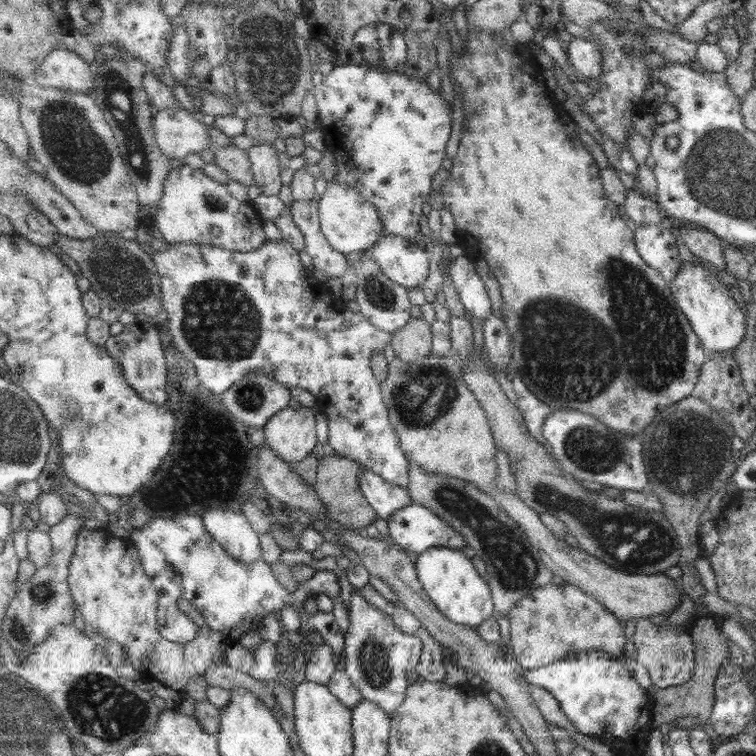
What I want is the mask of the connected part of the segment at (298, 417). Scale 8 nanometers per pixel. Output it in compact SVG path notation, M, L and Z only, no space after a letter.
M309 407L284 408L263 429L265 443L292 465L305 461L317 446L315 410Z

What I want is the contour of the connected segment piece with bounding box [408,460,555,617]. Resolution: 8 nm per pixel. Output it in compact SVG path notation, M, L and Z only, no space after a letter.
M410 460L408 492L414 503L434 511L466 539L476 556L485 560L486 580L494 595L495 617L498 614L508 615L524 596L531 594L537 587L553 582L554 572L543 563L538 548L530 542L519 524L489 494L473 486L472 482L428 473Z

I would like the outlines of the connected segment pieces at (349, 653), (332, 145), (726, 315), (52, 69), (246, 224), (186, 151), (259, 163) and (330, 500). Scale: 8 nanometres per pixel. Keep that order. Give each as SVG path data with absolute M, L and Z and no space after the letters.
M354 587L350 598L349 621L350 625L344 636L344 671L362 691L365 700L376 702L392 718L406 700L411 684L407 672L417 670L424 644L415 636L403 634L397 628L394 618L374 607Z
M337 64L334 69L331 70L324 77L324 81L316 86L315 96L319 107L319 124L321 131L325 134L325 144L327 148L335 154L337 158L338 173L335 180L341 184L347 183L349 186L354 186L361 194L370 200L380 212L382 223L384 224L384 236L395 235L404 236L407 240L414 241L421 230L419 226L419 220L423 216L423 204L427 202L429 194L431 194L431 184L433 184L433 176L441 170L443 166L443 160L447 159L447 144L449 144L449 138L451 138L451 132L453 132L453 118L451 118L451 112L445 98L441 96L441 92L433 90L429 86L427 80L419 80L419 78L413 78L413 76L407 76L407 74L399 74L398 72L379 72L375 68L369 68L369 64L350 65Z
M681 261L675 278L668 286L675 304L689 321L706 352L731 352L741 342L745 332L746 308L743 304L736 303L728 287L719 282L716 275L700 264Z
M65 48L58 49L47 56L32 81L60 90L92 93L95 86L93 69L94 66L87 64L79 54Z
M183 164L173 169L166 178L162 199L157 204L155 226L169 244L195 243L226 247L227 250L253 251L268 242L263 232L263 219L249 201L237 200L229 193L226 184L220 184L202 169Z
M171 107L165 110L156 111L154 117L154 129L159 149L169 159L185 160L190 155L201 154L203 151L215 151L211 144L212 136L201 121L198 121L191 113L179 107Z
M269 139L264 144L251 147L248 152L254 170L255 185L262 194L277 196L283 188L281 170L284 169L284 158L279 156Z
M332 452L320 458L318 480L315 482L319 498L322 499L323 506L326 507L330 518L339 523L340 526L355 531L364 531L369 524L376 522L378 516L366 500L362 487L359 486L360 474L362 474L362 464L360 462Z

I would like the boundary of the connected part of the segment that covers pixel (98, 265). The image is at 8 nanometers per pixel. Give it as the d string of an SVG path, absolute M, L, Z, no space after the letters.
M101 233L90 239L67 235L56 238L56 250L90 280L92 290L99 294L102 304L120 313L131 312L138 318L168 324L168 312L163 306L163 288L153 254L147 254L136 239L126 240L116 234Z

